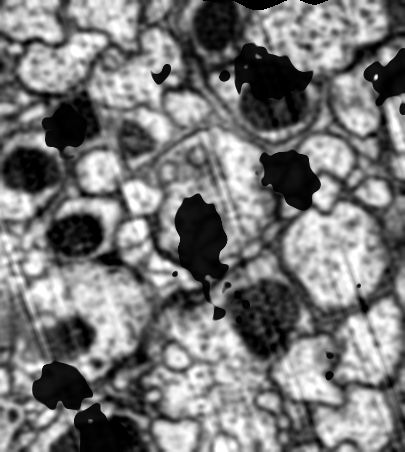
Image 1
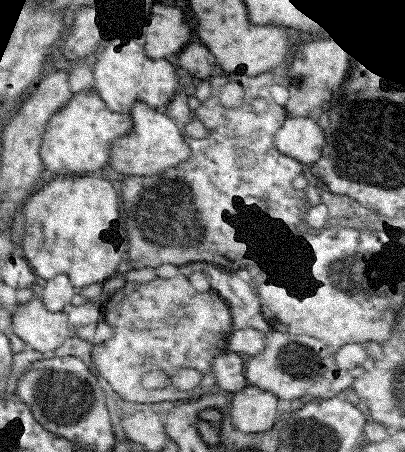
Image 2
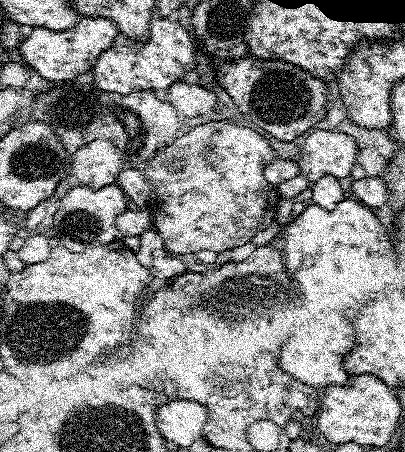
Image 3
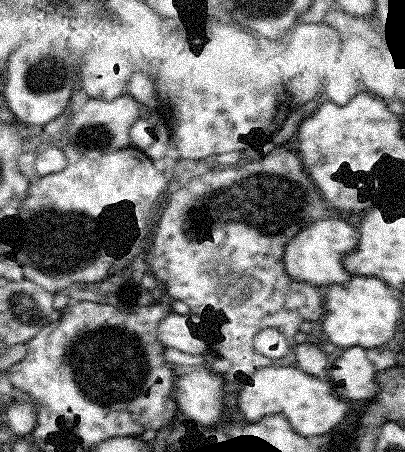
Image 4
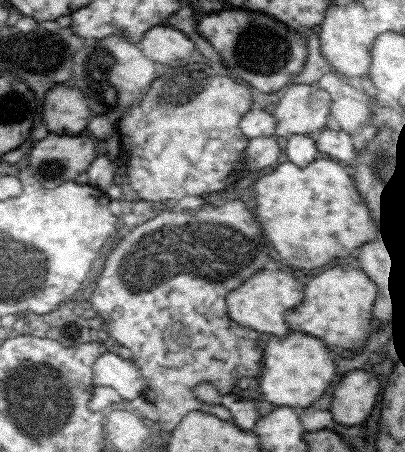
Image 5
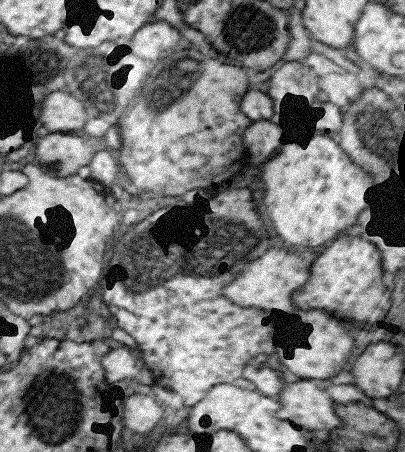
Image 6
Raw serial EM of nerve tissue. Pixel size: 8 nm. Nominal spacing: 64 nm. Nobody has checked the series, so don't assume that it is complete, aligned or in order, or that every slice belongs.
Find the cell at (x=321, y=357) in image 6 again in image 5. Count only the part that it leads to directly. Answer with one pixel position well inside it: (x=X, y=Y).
(x=297, y=371)

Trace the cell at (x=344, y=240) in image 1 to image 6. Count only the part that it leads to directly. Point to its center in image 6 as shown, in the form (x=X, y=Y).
(x=315, y=191)

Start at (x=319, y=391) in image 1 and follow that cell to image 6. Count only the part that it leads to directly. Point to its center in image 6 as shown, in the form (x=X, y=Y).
(x=265, y=283)

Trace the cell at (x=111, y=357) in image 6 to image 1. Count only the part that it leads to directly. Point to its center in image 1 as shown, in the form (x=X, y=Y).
(x=180, y=439)

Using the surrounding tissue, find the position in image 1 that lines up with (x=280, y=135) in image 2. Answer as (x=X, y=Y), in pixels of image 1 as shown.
(x=192, y=431)

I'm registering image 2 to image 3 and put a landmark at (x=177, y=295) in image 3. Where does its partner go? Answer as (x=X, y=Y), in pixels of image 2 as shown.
(x=238, y=258)

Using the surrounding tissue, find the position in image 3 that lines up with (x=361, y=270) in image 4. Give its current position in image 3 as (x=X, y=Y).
(x=356, y=368)

